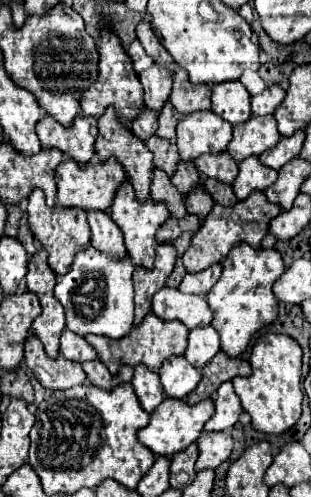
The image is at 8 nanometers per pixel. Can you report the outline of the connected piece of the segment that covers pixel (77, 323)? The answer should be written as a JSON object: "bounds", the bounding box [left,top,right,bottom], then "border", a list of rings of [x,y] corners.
{"bounds":[56,243,134,339],"border":[[[92,243],[80,249],[70,265],[66,275],[58,277],[56,283],[56,299],[62,303],[66,313],[66,329],[78,335],[106,335],[112,339],[120,339],[128,335],[134,319],[134,289],[132,289],[132,257],[112,257],[102,253]]]}

